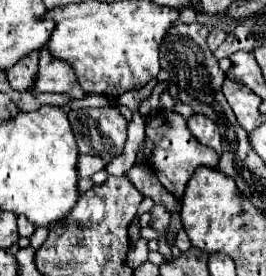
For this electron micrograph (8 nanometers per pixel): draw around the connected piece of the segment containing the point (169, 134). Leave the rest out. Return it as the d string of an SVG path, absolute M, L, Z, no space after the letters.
M160 111L160 113L152 115L150 121L146 123L144 159L156 169L154 173L158 177L158 181L176 197L182 197L184 187L196 167L200 167L200 165L216 167L216 163L218 163L218 155L214 151L210 151L210 147L202 147L202 143L198 143L198 139L194 139L190 129L186 127L186 119L174 111Z

